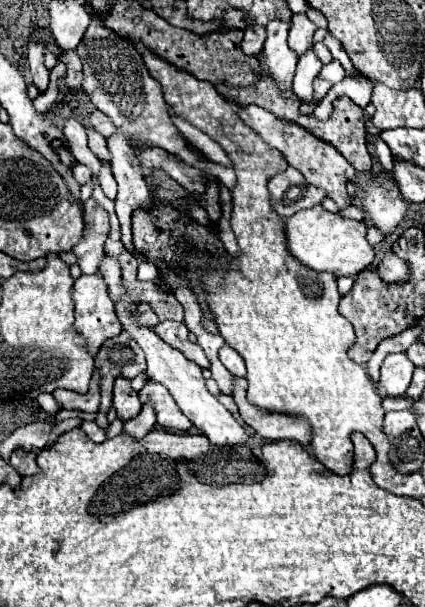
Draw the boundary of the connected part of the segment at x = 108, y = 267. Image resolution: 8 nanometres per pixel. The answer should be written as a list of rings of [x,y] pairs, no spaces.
[[[106,258],[102,260],[100,264],[100,274],[104,276],[106,284],[108,284],[108,292],[110,292],[110,298],[114,300],[114,306],[116,306],[116,314],[118,314],[118,320],[122,322],[124,330],[138,342],[138,346],[146,352],[146,362],[148,362],[148,370],[146,370],[146,376],[154,382],[160,382],[164,384],[170,394],[174,396],[176,404],[180,406],[180,410],[190,418],[190,422],[210,440],[210,444],[214,446],[248,446],[252,450],[252,454],[258,458],[258,452],[262,450],[262,446],[258,442],[254,442],[254,438],[250,434],[246,434],[246,430],[234,420],[234,416],[218,402],[216,396],[212,396],[206,388],[206,380],[202,376],[202,368],[198,368],[198,364],[190,362],[182,352],[170,348],[166,342],[162,342],[152,328],[140,328],[134,324],[132,320],[132,310],[136,308],[136,302],[132,298],[128,298],[124,294],[124,288],[122,288],[122,272],[120,272],[120,266],[116,260],[112,258]]]

